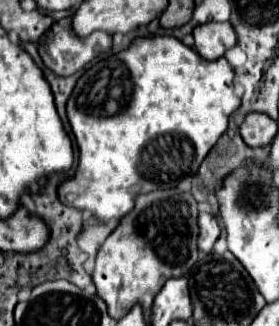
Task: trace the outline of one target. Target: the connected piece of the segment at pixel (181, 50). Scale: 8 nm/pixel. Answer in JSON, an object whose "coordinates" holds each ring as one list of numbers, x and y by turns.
{"coordinates":[[150,36,150,38,136,38,126,50,118,52,118,54,110,54,104,58,94,60,84,74,78,78,68,102,66,102,66,114,68,114,68,122,72,126,72,132,76,134,76,144,78,144,78,168,74,172,74,176,66,178,60,186,58,186,58,198,60,202,64,202,70,208,76,210,88,210,92,216,96,216,100,222,108,222,112,218,122,218,126,216,132,206,134,206,134,198,138,194,146,194,146,192,154,192,154,190,162,190,162,188,172,188,176,186,182,178,196,174,198,166,202,164,202,160,206,158,206,154,210,152,210,148,218,142,218,138,226,132,228,128,228,118,230,114,240,106,240,98,234,94,232,90,232,78,234,78,234,70,232,66,226,62,226,58,218,58,214,62,200,58,200,54,194,48,188,48,186,44,182,44,180,40,176,40,174,36]]}

